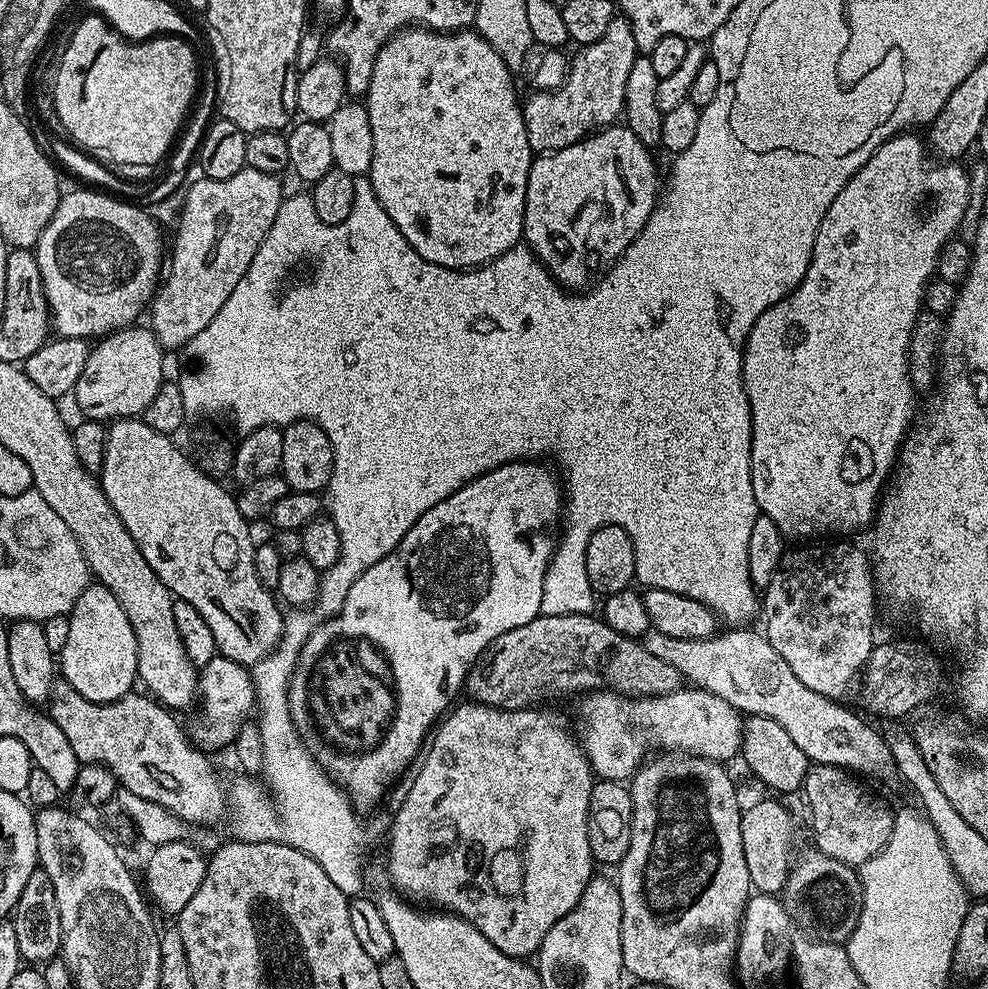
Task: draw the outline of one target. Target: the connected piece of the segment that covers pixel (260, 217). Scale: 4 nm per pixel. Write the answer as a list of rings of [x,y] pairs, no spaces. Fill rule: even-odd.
[[[247,166],[242,170],[238,170],[238,174],[234,174],[234,178],[222,178],[221,180],[199,179],[194,181],[193,184],[191,181],[183,193],[183,196],[185,195],[184,210],[180,216],[180,226],[176,230],[176,242],[173,246],[171,243],[170,246],[170,264],[172,260],[172,269],[169,272],[167,269],[158,291],[150,301],[150,313],[152,312],[150,327],[158,338],[161,348],[165,350],[171,350],[171,348],[176,348],[176,350],[183,349],[184,345],[190,342],[190,338],[194,338],[194,334],[198,334],[201,330],[206,330],[206,326],[210,326],[210,322],[214,322],[214,314],[218,314],[218,310],[222,310],[222,306],[226,306],[226,298],[230,298],[230,294],[234,294],[234,286],[238,286],[238,282],[242,282],[242,274],[246,274],[246,270],[250,270],[250,262],[254,262],[254,254],[258,254],[258,246],[264,241],[266,234],[270,234],[270,226],[274,226],[274,218],[278,218],[280,204],[286,195],[286,189],[280,185],[280,182],[282,182],[280,176],[264,174],[262,170],[254,170]]]

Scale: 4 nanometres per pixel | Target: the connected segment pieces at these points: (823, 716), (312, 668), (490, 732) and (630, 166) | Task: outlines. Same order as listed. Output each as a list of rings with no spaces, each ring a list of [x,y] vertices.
[[[736,626],[710,638],[666,638],[666,634],[652,630],[643,637],[642,643],[650,654],[674,666],[691,687],[703,688],[730,702],[745,717],[765,716],[778,722],[813,765],[829,764],[853,774],[865,772],[868,776],[891,777],[894,765],[883,731],[879,727],[871,728],[858,713],[843,708],[841,701],[818,694],[810,686],[802,686],[782,654],[770,646],[767,636],[750,629]]]
[[[513,462],[498,466],[450,494],[450,498],[438,502],[438,506],[426,510],[426,514],[422,514],[422,518],[410,526],[396,549],[370,566],[370,570],[363,572],[358,582],[350,586],[350,594],[346,594],[346,602],[342,602],[339,614],[317,624],[316,629],[308,635],[308,641],[300,647],[300,657],[288,684],[290,718],[302,742],[308,747],[308,753],[320,763],[320,769],[348,793],[353,805],[376,804],[387,794],[388,787],[399,778],[400,772],[413,767],[425,747],[426,737],[433,731],[437,721],[453,707],[457,699],[455,696],[465,687],[468,671],[480,653],[485,652],[495,640],[502,638],[502,634],[518,630],[518,626],[526,626],[526,622],[540,615],[542,582],[546,578],[548,563],[556,553],[562,531],[562,513],[566,508],[561,477],[540,463],[544,462]]]
[[[475,702],[467,703],[457,703],[439,721],[419,761],[420,769],[418,769],[419,764],[415,769],[416,777],[413,778],[412,785],[409,786],[408,793],[405,794],[404,801],[401,802],[400,809],[392,820],[392,828],[390,824],[390,831],[386,836],[388,876],[392,879],[391,887],[409,901],[423,902],[425,905],[435,906],[437,909],[458,915],[473,924],[479,932],[486,934],[490,942],[499,944],[500,949],[508,956],[528,958],[531,952],[532,955],[539,953],[546,934],[550,934],[550,926],[554,926],[554,922],[558,922],[570,910],[574,910],[578,898],[582,898],[582,890],[586,890],[586,886],[592,881],[594,861],[590,850],[588,811],[594,773],[584,749],[580,747],[579,739],[573,733],[571,736],[564,729],[563,722],[554,713],[539,712],[539,707],[536,706],[519,708],[511,712],[505,708],[491,708]]]
[[[605,126],[577,144],[537,155],[533,159],[526,182],[523,239],[565,289],[587,289],[593,279],[592,272],[611,268],[646,226],[658,203],[656,164],[652,161],[652,155],[628,127]]]

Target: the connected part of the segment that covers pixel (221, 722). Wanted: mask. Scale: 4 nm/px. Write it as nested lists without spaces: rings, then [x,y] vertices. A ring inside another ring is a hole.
[[[217,654],[198,669],[198,708],[200,716],[190,724],[190,739],[201,752],[213,754],[219,748],[233,743],[238,730],[253,715],[256,708],[256,691],[252,685],[251,671],[245,665]]]

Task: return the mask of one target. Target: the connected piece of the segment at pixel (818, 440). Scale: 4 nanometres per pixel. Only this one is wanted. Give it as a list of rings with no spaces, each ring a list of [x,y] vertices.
[[[916,134],[891,136],[882,146],[878,146],[878,150],[874,150],[874,154],[870,154],[866,166],[862,166],[862,170],[858,170],[858,174],[854,174],[854,178],[850,178],[850,182],[846,182],[842,190],[838,190],[838,198],[830,202],[830,210],[826,210],[826,218],[822,218],[822,226],[818,226],[818,238],[814,238],[814,254],[802,282],[788,296],[760,315],[758,322],[754,322],[754,326],[748,331],[744,343],[744,389],[752,415],[754,498],[757,509],[766,518],[770,518],[774,526],[778,526],[785,538],[848,538],[853,535],[851,532],[856,532],[867,524],[869,527],[878,508],[878,497],[897,463],[900,445],[904,443],[914,424],[914,389],[908,362],[908,344],[912,341],[916,319],[922,314],[924,291],[936,275],[940,251],[959,233],[956,231],[968,212],[972,181],[969,169],[964,169],[963,163],[941,162],[933,158],[929,145],[921,137],[920,141],[912,135]]]

